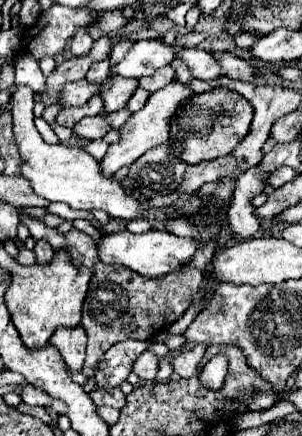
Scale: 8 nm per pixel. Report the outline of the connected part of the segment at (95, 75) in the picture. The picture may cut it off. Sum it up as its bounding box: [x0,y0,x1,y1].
[87,59,111,83]

